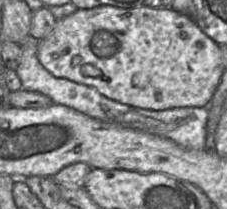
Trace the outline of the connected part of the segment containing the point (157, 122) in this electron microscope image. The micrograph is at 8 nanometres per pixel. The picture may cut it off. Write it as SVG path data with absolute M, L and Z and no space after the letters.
M29 36L22 45L20 45L22 48L22 57L16 72L21 80L21 89L42 93L48 96L53 104L68 106L104 122L116 123L124 127L171 139L178 145L187 149L202 150L206 148L207 107L180 107L167 110L148 110L122 104L102 95L94 87L53 76L42 66L37 57L38 42L38 39Z

